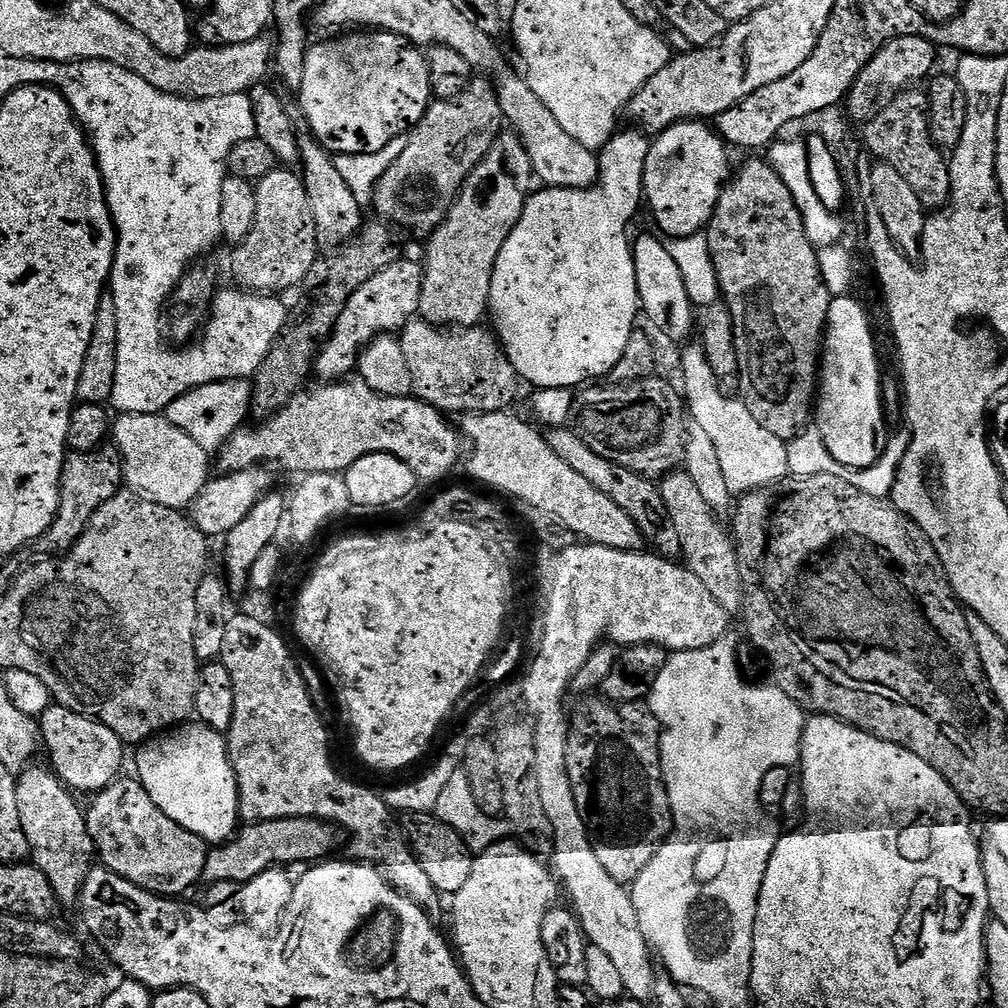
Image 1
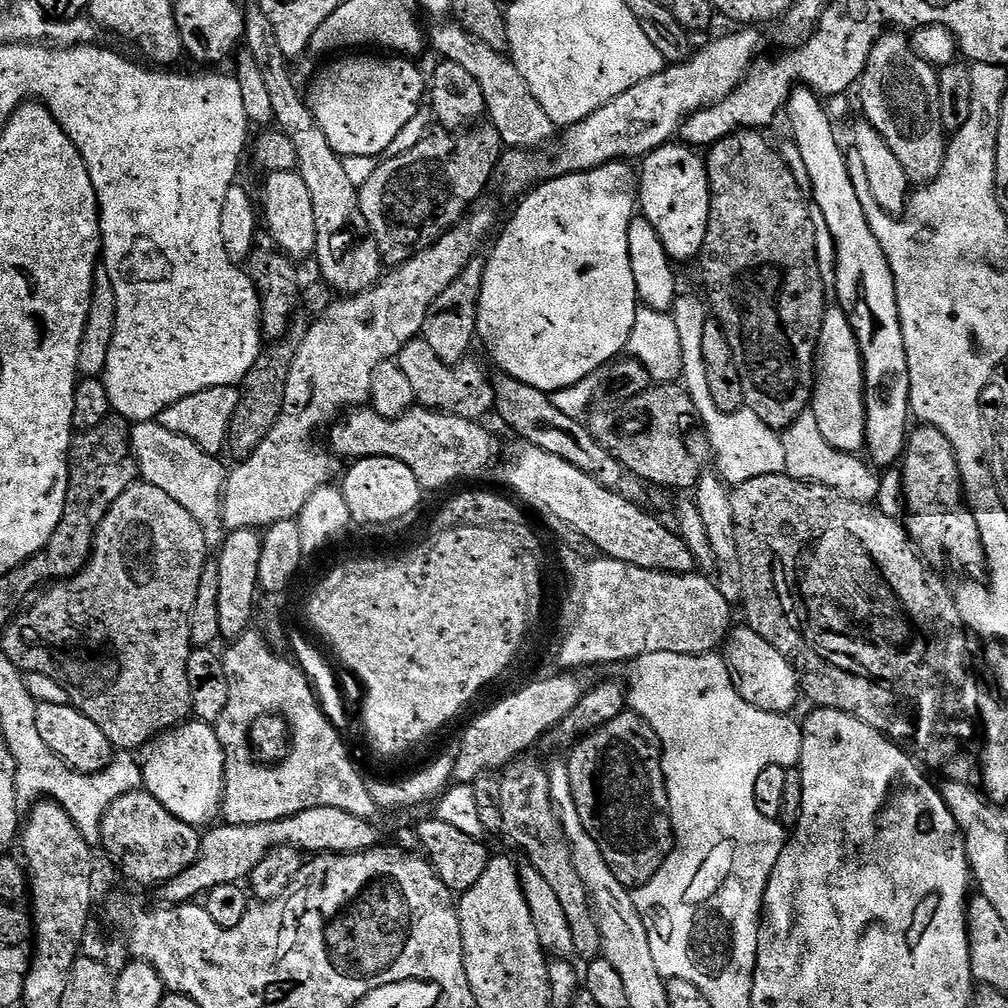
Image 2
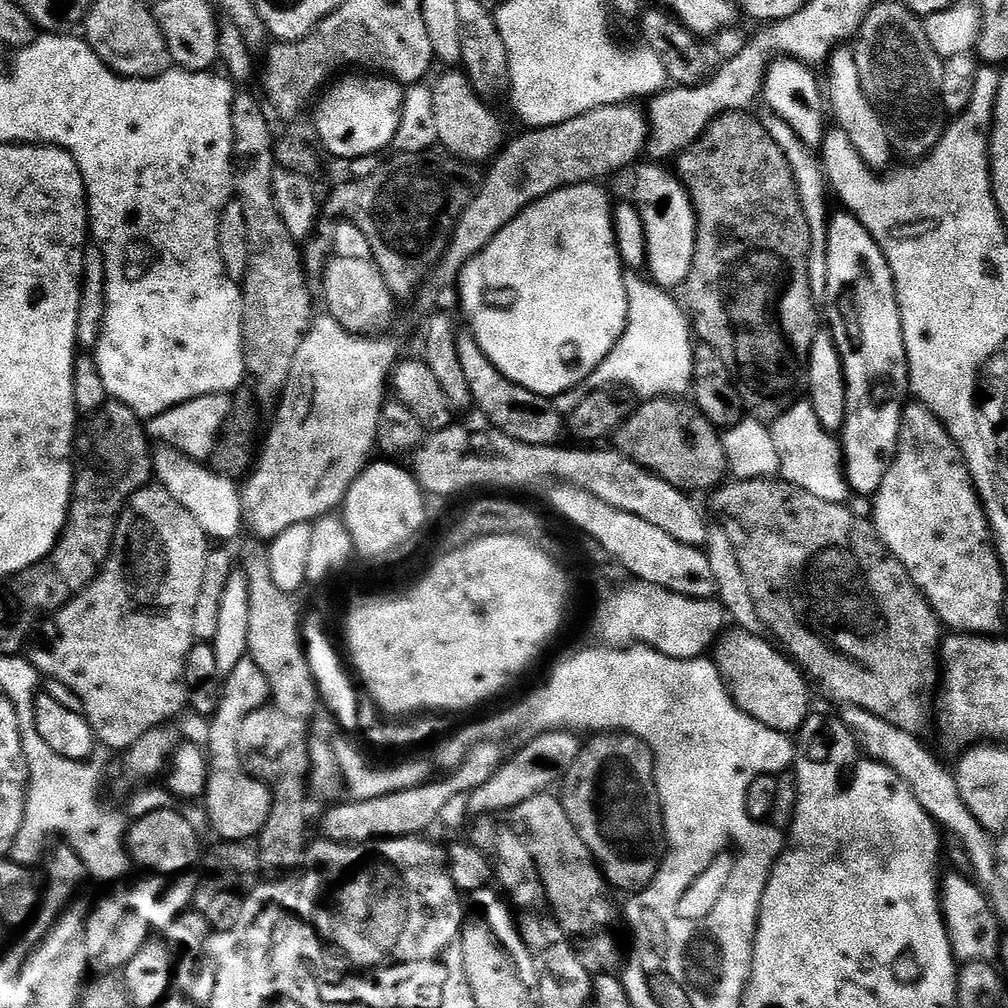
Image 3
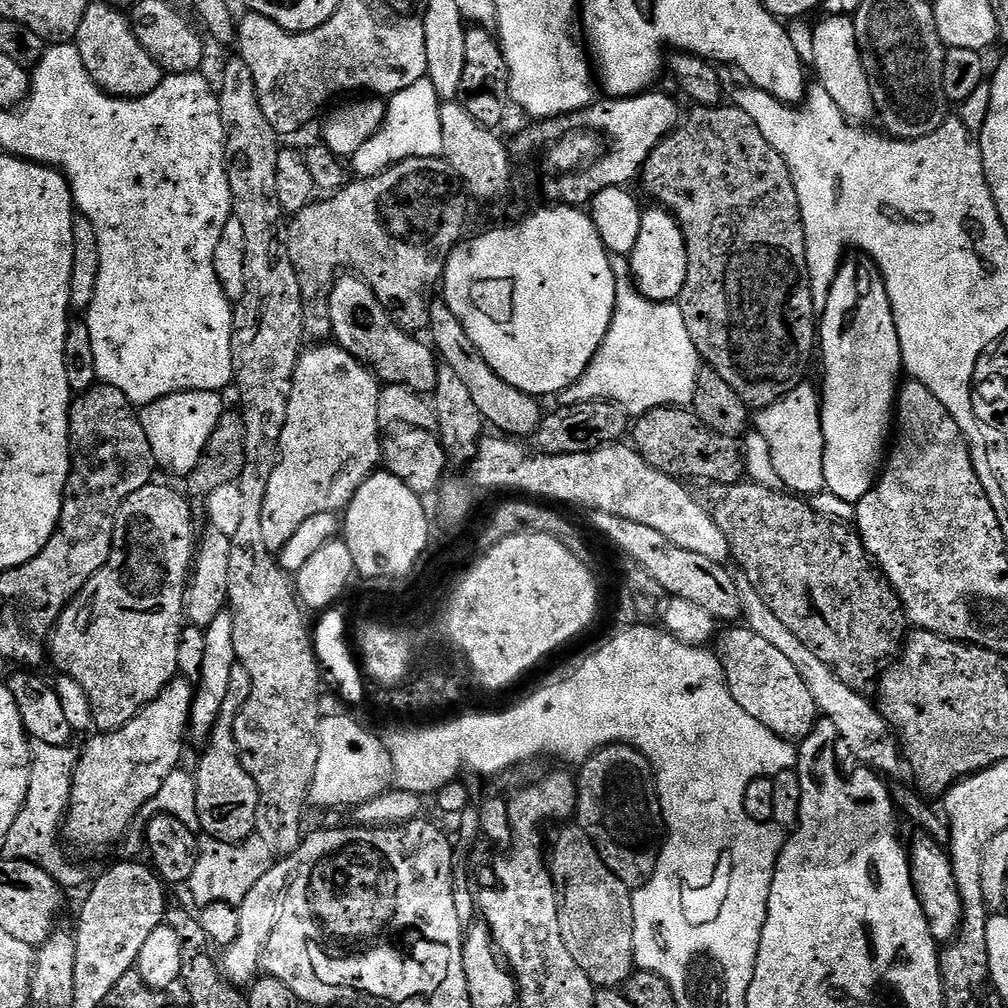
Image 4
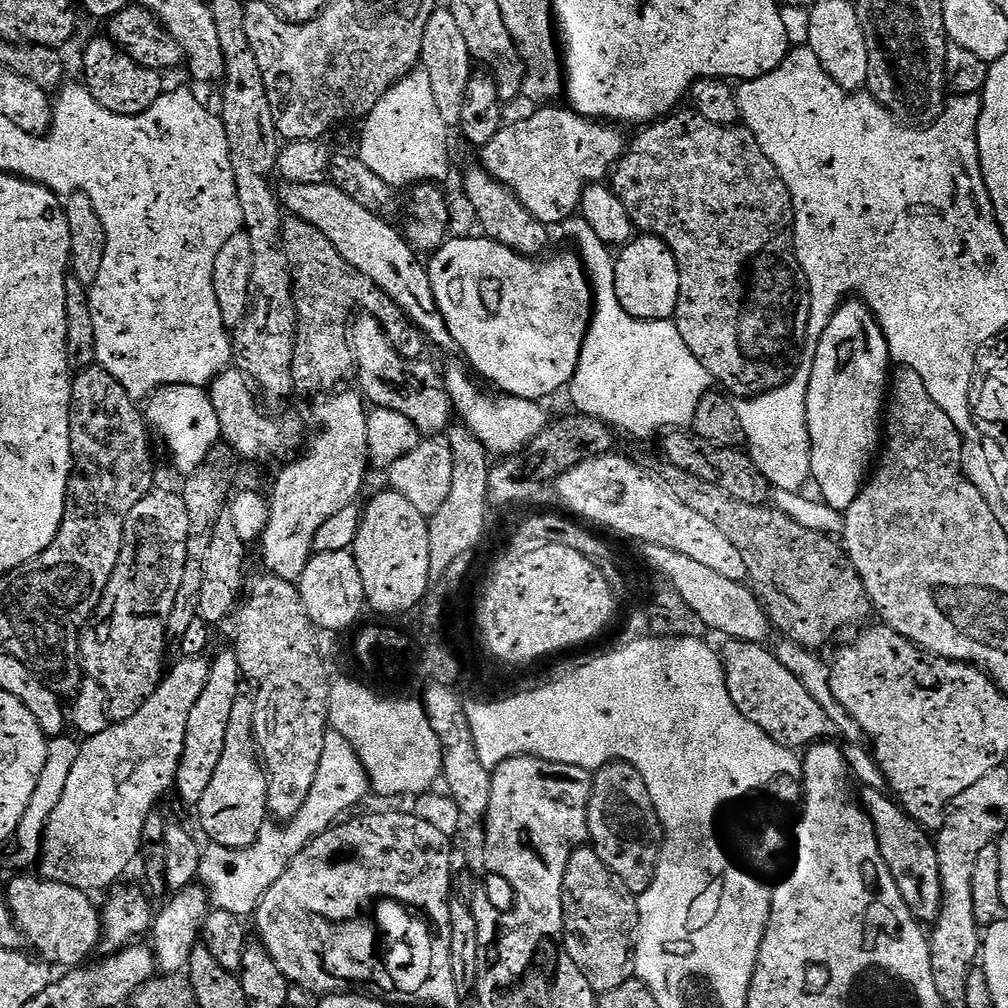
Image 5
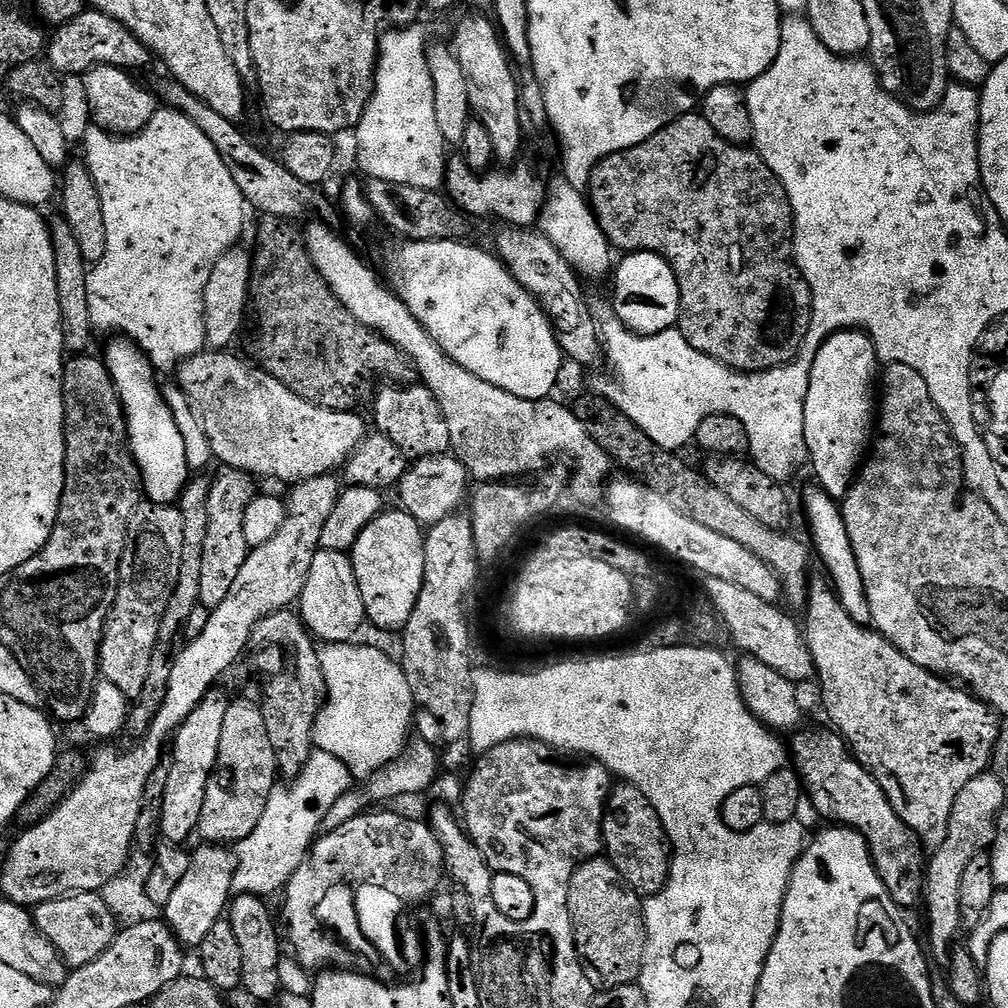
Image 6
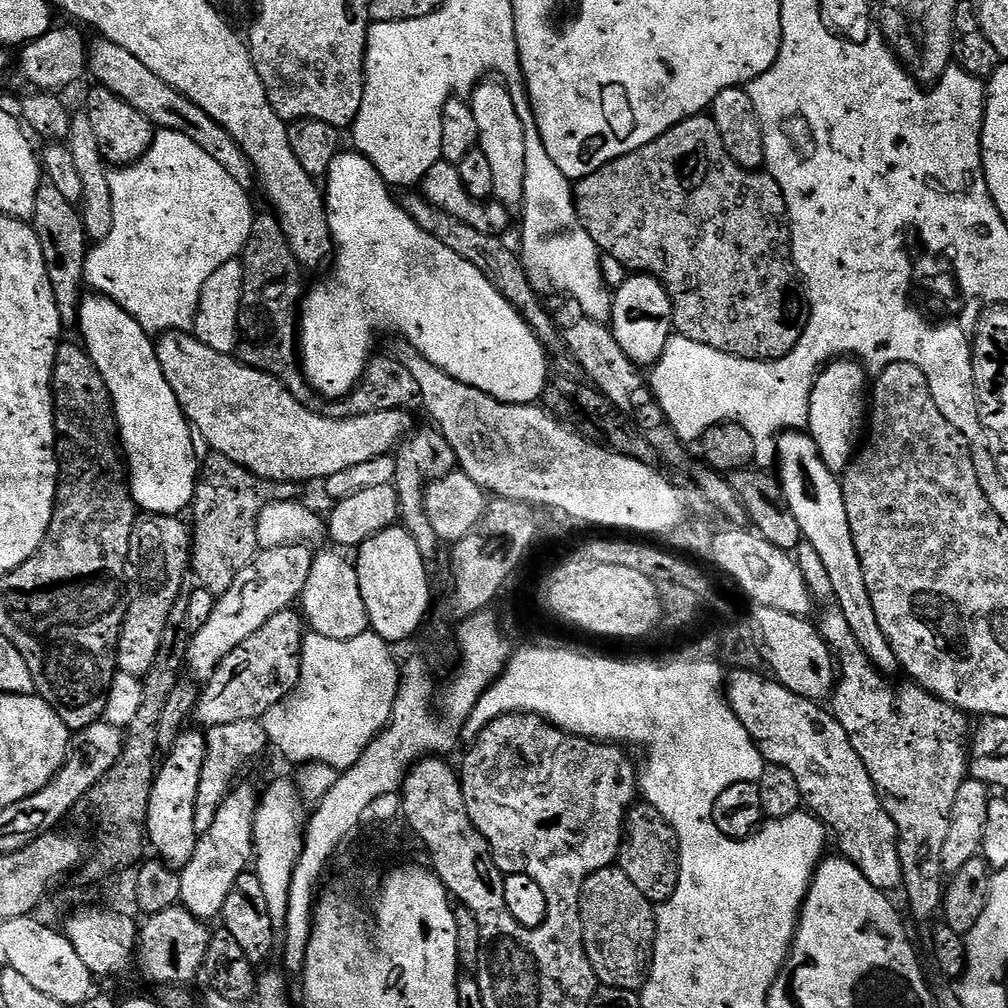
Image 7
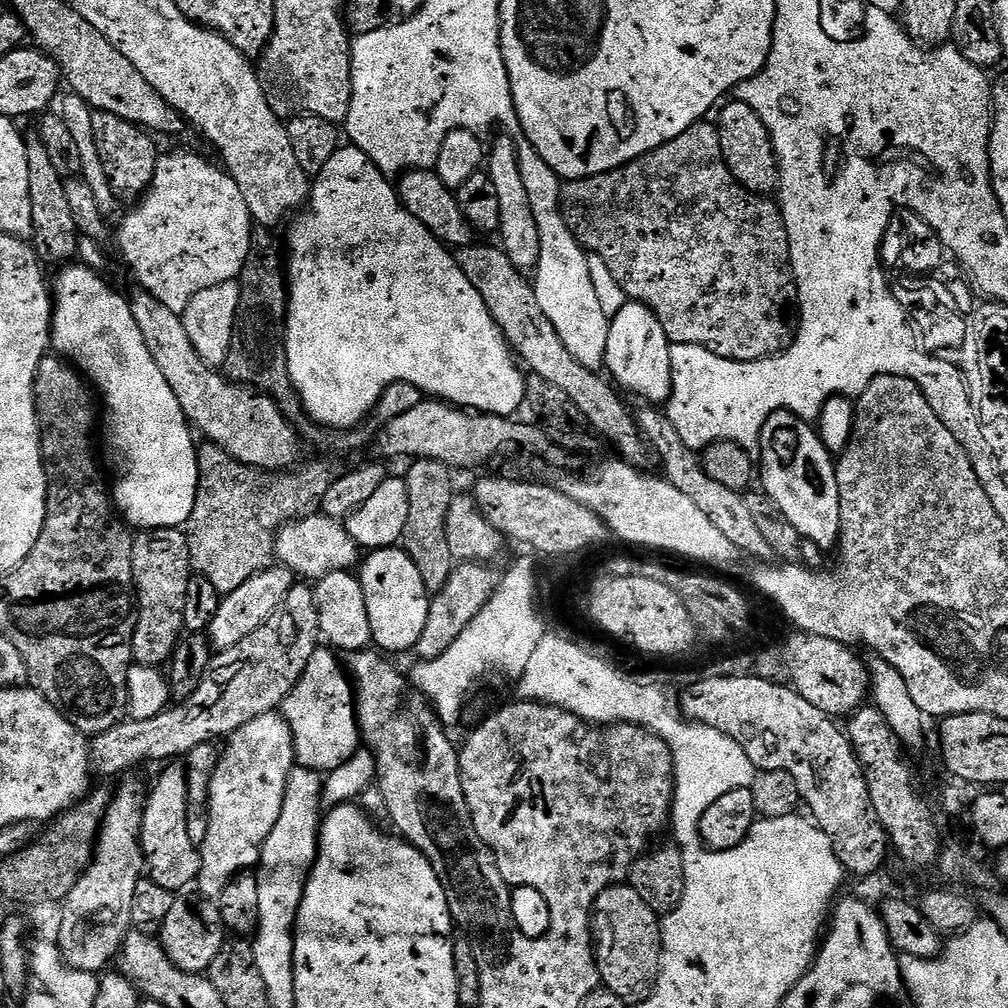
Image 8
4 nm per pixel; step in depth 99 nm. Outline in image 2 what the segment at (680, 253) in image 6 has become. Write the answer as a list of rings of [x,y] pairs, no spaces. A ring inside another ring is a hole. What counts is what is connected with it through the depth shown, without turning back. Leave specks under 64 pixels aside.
[[[741,130],[733,132],[731,136],[723,136],[707,149],[707,184],[711,196],[709,198],[708,229],[704,235],[704,244],[700,248],[698,263],[700,263],[700,276],[704,279],[704,288],[708,291],[707,307],[714,319],[719,322],[726,336],[726,342],[730,344],[730,350],[734,354],[746,408],[756,414],[766,426],[775,430],[783,430],[791,426],[809,407],[816,363],[816,343],[820,337],[820,323],[824,317],[826,301],[824,301],[824,284],[820,281],[819,270],[816,269],[816,228],[812,225],[813,213],[810,211],[805,189],[794,178],[794,174],[788,169],[787,162],[780,157],[779,151],[768,145],[768,140],[764,135],[765,133],[760,130]]]

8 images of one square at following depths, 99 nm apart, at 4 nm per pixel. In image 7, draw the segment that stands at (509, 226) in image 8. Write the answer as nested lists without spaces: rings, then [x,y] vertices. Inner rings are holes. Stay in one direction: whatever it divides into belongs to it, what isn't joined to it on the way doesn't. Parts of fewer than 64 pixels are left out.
[[[492,78],[485,79],[472,89],[470,107],[474,114],[474,122],[478,122],[478,151],[486,154],[486,162],[494,177],[492,196],[495,203],[503,204],[509,210],[519,209],[524,203],[526,176],[525,117],[520,116],[518,110],[514,110],[514,98],[510,98],[503,83]]]

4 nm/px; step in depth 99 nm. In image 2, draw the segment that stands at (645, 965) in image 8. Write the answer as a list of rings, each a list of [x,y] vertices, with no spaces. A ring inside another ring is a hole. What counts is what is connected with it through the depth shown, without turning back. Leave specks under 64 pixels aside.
[[[521,754],[504,765],[499,781],[498,802],[504,827],[503,835],[509,836],[524,851],[524,860],[546,878],[547,885],[554,890],[570,924],[575,955],[581,956],[584,962],[597,959],[601,955],[600,935],[592,918],[592,904],[588,901],[588,891],[582,878],[578,878],[578,870],[574,870],[572,851],[568,848],[567,839],[552,804],[545,765],[540,765],[532,754]]]

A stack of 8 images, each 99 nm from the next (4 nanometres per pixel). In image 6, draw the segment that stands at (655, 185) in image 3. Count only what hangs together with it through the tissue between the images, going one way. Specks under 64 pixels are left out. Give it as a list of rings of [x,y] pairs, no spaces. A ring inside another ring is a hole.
[[[630,252],[614,268],[616,293],[610,296],[614,314],[637,336],[653,336],[680,322],[680,291],[676,275],[657,252]]]

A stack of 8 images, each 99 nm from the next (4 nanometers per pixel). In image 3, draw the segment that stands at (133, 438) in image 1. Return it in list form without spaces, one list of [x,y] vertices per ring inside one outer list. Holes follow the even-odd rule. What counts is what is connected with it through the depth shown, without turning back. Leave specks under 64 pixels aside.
[[[160,446],[152,457],[154,476],[159,487],[165,488],[178,503],[202,526],[205,536],[216,540],[232,540],[240,532],[240,524],[245,523],[243,504],[240,501],[241,489],[237,481],[230,476],[220,476],[211,467],[191,460],[177,448]]]

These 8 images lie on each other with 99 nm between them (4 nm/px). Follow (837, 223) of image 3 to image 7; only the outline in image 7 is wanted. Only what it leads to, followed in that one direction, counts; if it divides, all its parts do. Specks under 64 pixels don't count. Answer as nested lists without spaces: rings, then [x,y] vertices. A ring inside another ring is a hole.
[[[855,359],[833,360],[831,364],[819,369],[810,394],[807,435],[818,446],[825,466],[837,474],[842,474],[852,463],[866,428],[866,389],[870,380],[864,377],[864,372],[865,365]]]

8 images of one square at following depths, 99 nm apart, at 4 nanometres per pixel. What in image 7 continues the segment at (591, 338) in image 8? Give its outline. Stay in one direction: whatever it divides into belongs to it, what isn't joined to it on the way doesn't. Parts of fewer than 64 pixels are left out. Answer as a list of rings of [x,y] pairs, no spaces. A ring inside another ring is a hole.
[[[529,119],[526,130],[526,176],[524,178],[524,225],[520,228],[520,244],[524,247],[522,259],[528,279],[541,289],[553,288],[565,292],[581,314],[600,324],[612,319],[613,289],[604,285],[604,268],[600,265],[600,247],[586,234],[576,213],[574,184],[558,170],[554,158],[546,154],[546,142],[538,130],[538,122]]]

